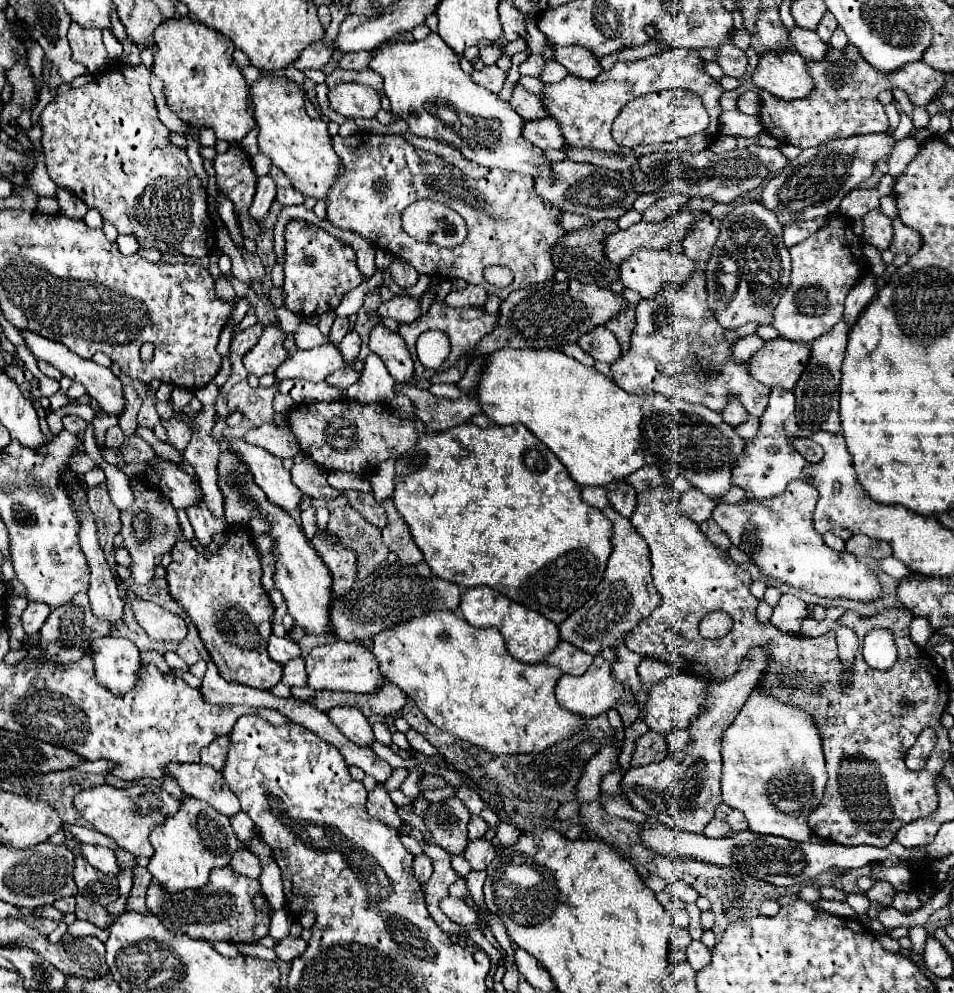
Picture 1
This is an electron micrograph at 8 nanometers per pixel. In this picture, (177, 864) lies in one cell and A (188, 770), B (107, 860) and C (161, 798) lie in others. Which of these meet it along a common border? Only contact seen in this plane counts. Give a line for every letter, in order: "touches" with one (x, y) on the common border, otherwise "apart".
A: touches (208, 804)
B: apart
C: touches (160, 825)

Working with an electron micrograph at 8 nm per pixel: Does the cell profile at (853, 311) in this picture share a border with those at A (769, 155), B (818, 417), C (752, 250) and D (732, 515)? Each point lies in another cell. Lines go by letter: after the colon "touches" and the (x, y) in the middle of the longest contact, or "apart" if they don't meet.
A: apart
B: touches (846, 323)
C: apart
D: apart

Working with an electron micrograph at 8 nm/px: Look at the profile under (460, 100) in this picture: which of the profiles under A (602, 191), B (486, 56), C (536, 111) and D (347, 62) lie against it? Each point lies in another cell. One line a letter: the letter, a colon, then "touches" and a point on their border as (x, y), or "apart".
A: touches (547, 176)
B: apart
C: touches (517, 111)
D: touches (371, 58)

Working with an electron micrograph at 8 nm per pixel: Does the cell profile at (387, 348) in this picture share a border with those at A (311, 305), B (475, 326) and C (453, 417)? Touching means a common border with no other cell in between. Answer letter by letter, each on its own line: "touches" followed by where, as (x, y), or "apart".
A: apart
B: touches (409, 351)
C: touches (402, 382)

